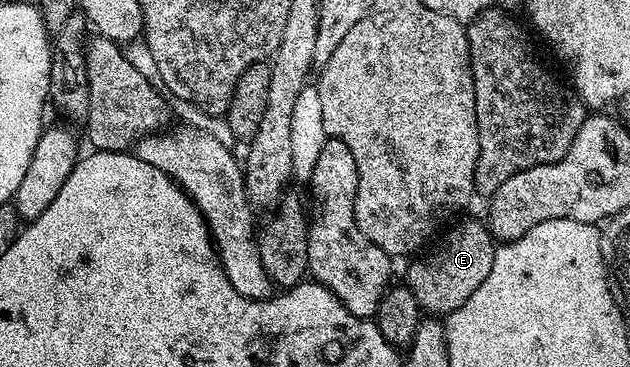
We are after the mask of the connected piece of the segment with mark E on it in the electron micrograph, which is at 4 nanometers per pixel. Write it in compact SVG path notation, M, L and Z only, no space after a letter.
M466 218L458 221L444 236L444 243L433 254L420 258L408 266L408 278L406 285L414 292L421 311L428 316L447 316L454 313L474 292L478 292L478 284L490 276L490 268L494 268L494 256L496 255L497 243L487 225L480 219Z

